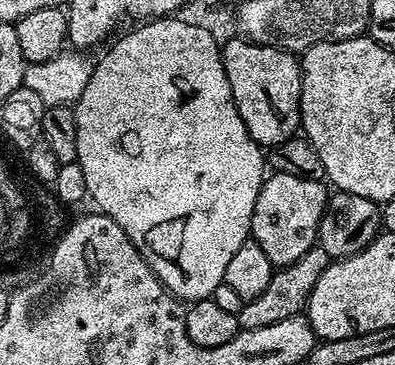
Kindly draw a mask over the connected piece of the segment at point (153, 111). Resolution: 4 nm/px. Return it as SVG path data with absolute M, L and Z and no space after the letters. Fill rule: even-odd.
M176 16L158 17L138 24L138 29L125 33L101 58L96 58L93 74L83 91L83 95L75 103L75 114L78 133L77 163L83 169L86 180L86 191L93 199L98 210L104 211L123 231L127 231L127 239L135 243L135 247L143 255L143 259L151 267L151 271L174 297L185 303L203 301L214 296L218 288L222 288L227 271L227 263L245 241L250 240L251 215L255 211L255 199L259 199L261 183L267 176L267 157L262 146L247 131L243 119L233 102L231 83L225 74L225 65L221 61L222 46L218 38L192 20L176 21Z

